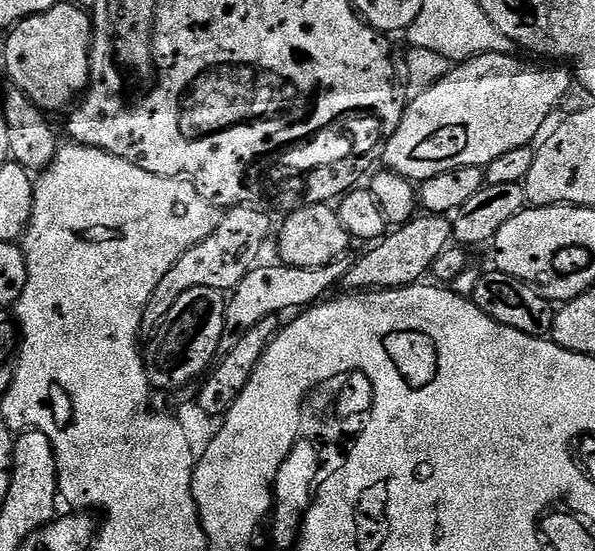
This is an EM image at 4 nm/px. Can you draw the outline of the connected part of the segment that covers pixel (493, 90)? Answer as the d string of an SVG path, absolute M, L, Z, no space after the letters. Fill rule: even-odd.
M484 53L470 60L461 62L457 67L451 68L446 77L441 78L434 85L428 87L419 98L411 100L402 110L402 122L396 131L389 134L386 145L386 165L385 168L392 173L398 173L401 177L406 178L411 183L421 183L440 175L444 171L452 171L460 167L472 167L477 165L485 167L490 165L494 160L508 155L510 151L517 148L529 146L534 140L533 137L541 131L546 125L546 120L554 113L554 108L565 99L570 93L570 81L572 82L572 73L569 68L566 69L537 69L534 65L529 65L526 61L521 61L518 55L508 53Z

